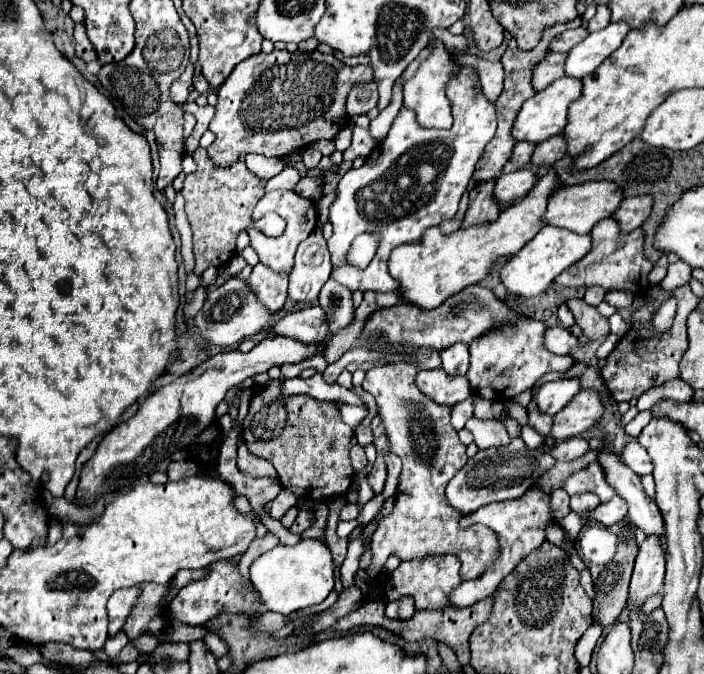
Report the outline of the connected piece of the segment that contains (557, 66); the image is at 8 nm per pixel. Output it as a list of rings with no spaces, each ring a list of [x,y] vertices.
[[[549,53],[535,69],[533,73],[533,87],[537,91],[549,87],[555,79],[563,77],[565,75],[565,57],[567,53]]]

